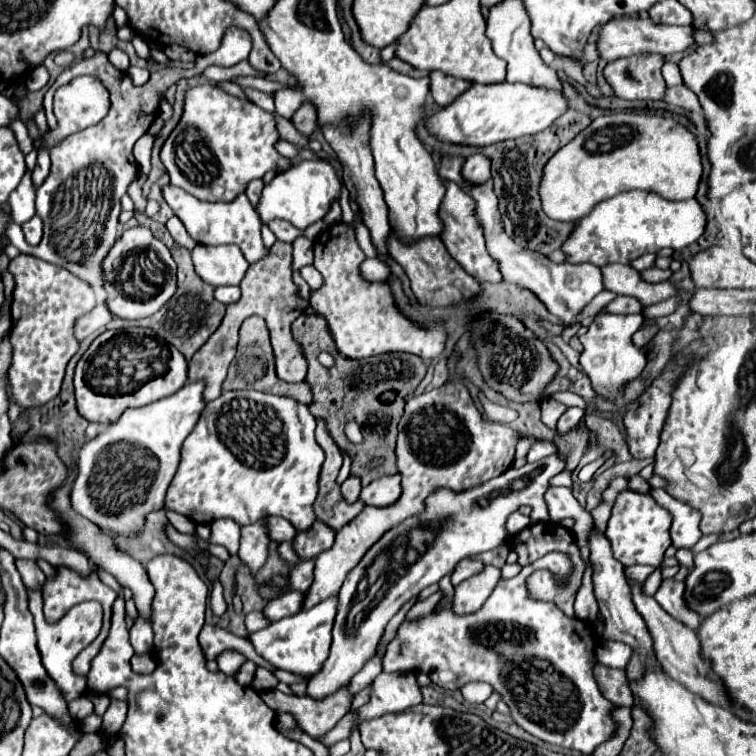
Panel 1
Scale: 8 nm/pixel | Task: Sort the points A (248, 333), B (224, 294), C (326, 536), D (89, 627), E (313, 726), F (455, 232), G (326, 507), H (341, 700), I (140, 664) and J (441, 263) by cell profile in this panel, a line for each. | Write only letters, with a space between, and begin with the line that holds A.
A
B
C
D
E H
F
G
I
J

